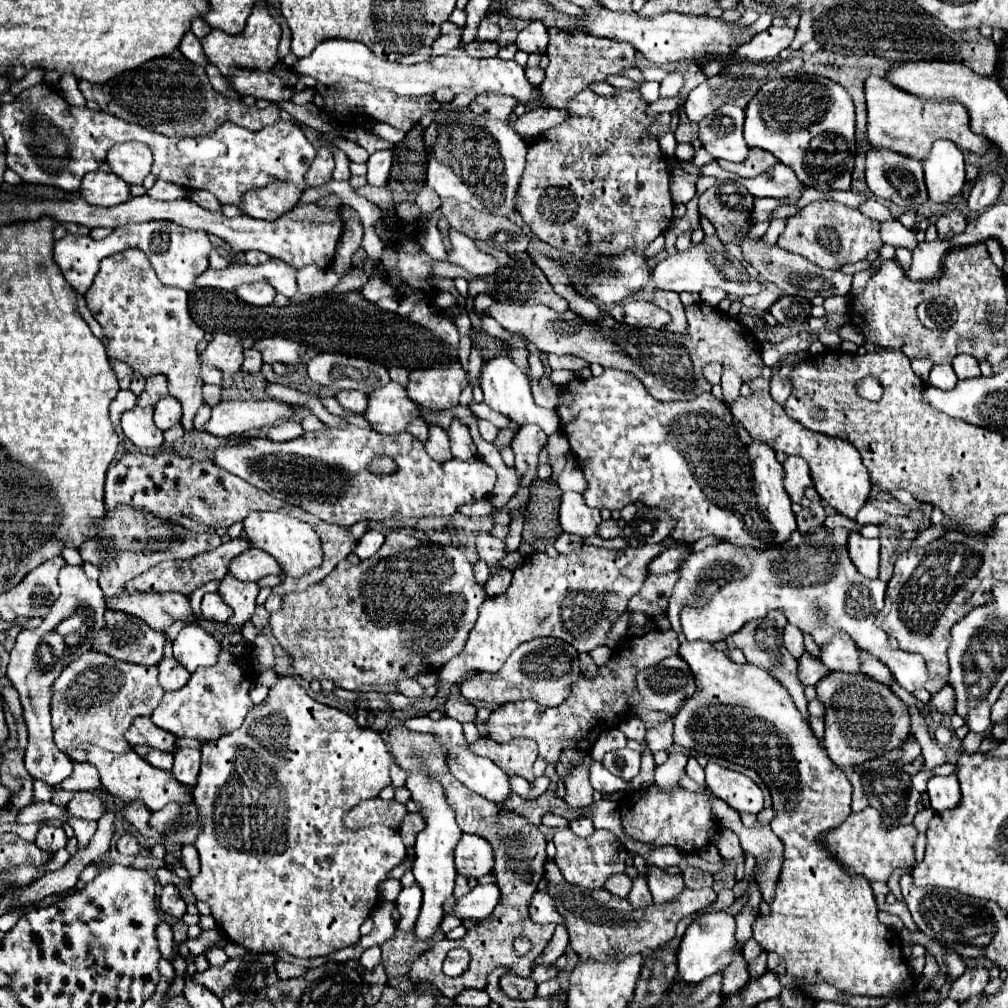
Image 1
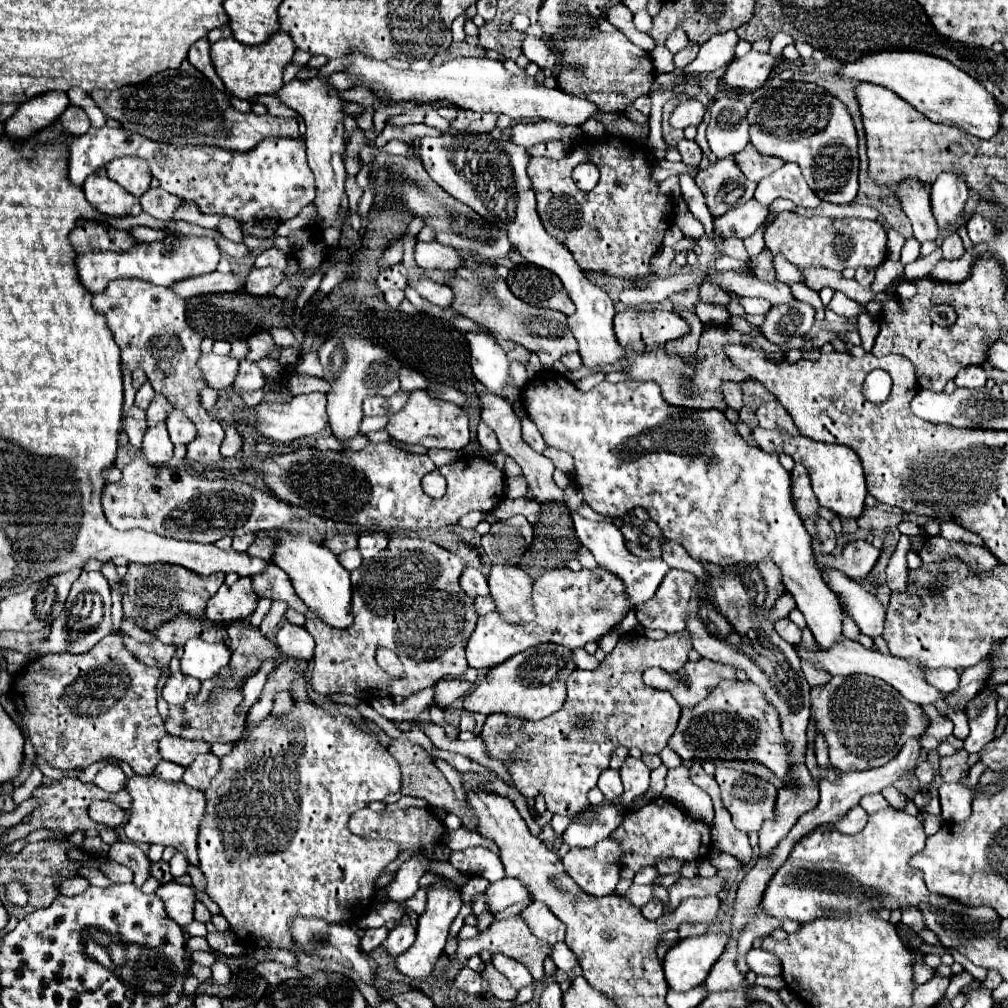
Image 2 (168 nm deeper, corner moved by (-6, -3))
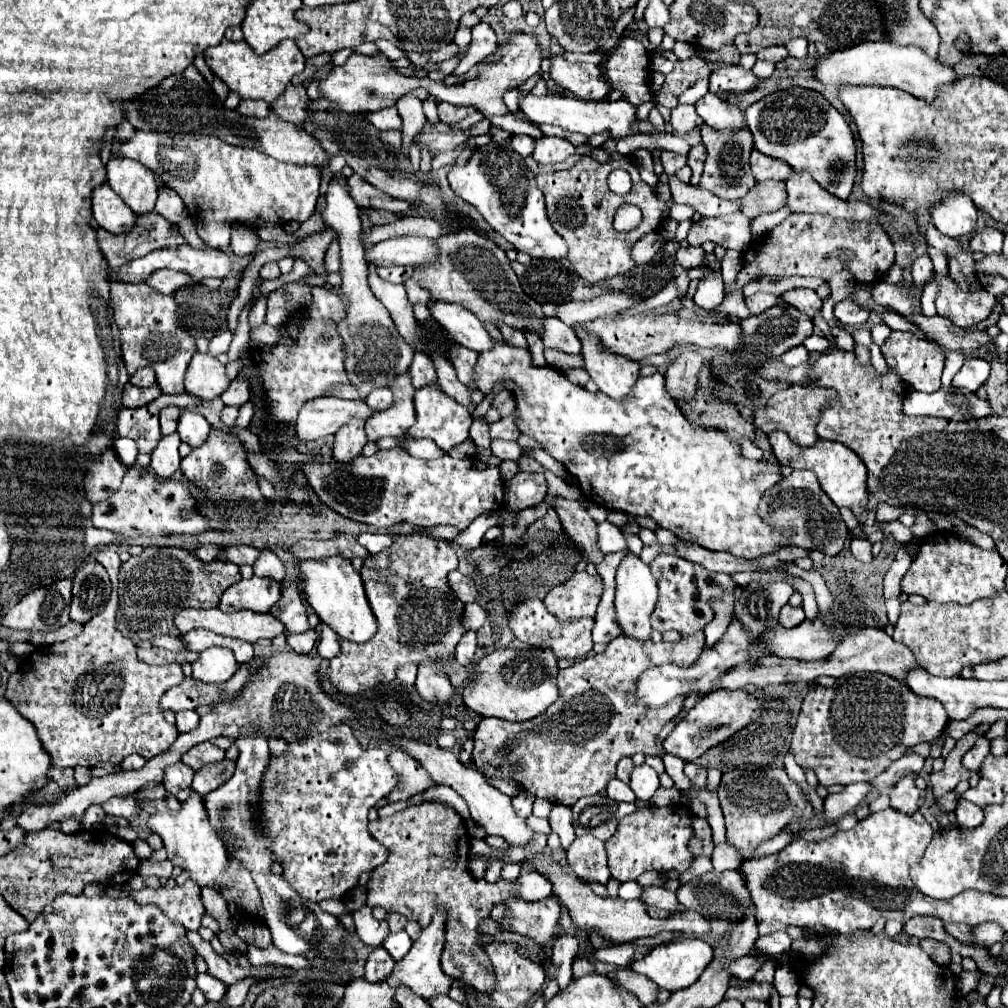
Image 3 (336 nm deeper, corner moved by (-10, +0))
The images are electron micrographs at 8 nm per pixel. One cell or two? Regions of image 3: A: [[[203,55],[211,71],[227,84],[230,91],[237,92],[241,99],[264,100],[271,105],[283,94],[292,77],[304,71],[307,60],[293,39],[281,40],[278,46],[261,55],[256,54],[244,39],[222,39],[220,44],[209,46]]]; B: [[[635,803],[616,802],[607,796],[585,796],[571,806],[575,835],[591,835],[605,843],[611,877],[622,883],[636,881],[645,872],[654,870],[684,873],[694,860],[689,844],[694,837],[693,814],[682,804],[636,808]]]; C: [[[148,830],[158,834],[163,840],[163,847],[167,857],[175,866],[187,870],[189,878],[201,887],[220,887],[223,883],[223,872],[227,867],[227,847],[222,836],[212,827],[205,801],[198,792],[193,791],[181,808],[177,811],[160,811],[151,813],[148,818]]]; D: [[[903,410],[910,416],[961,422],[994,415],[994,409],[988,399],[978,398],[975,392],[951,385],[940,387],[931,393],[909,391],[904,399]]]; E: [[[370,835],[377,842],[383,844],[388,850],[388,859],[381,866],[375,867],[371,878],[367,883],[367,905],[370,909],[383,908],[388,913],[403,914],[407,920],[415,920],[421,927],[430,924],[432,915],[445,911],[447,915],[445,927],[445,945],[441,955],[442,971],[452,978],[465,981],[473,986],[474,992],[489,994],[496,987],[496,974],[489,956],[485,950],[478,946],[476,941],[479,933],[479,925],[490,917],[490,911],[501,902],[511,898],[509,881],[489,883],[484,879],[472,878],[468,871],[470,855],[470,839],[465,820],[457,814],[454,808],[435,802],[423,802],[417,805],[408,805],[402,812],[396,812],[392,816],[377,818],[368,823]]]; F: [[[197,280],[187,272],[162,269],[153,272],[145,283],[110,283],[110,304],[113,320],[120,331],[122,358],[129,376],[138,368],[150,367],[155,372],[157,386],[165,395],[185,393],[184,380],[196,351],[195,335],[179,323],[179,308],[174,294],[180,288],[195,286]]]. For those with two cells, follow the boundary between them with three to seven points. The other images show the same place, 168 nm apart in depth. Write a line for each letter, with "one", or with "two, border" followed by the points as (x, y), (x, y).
A: one
B: two, border (637, 809), (625, 815), (617, 823), (615, 832), (605, 843)
C: one
D: one
E: one
F: two, border (145, 283), (148, 283), (157, 291), (173, 297)

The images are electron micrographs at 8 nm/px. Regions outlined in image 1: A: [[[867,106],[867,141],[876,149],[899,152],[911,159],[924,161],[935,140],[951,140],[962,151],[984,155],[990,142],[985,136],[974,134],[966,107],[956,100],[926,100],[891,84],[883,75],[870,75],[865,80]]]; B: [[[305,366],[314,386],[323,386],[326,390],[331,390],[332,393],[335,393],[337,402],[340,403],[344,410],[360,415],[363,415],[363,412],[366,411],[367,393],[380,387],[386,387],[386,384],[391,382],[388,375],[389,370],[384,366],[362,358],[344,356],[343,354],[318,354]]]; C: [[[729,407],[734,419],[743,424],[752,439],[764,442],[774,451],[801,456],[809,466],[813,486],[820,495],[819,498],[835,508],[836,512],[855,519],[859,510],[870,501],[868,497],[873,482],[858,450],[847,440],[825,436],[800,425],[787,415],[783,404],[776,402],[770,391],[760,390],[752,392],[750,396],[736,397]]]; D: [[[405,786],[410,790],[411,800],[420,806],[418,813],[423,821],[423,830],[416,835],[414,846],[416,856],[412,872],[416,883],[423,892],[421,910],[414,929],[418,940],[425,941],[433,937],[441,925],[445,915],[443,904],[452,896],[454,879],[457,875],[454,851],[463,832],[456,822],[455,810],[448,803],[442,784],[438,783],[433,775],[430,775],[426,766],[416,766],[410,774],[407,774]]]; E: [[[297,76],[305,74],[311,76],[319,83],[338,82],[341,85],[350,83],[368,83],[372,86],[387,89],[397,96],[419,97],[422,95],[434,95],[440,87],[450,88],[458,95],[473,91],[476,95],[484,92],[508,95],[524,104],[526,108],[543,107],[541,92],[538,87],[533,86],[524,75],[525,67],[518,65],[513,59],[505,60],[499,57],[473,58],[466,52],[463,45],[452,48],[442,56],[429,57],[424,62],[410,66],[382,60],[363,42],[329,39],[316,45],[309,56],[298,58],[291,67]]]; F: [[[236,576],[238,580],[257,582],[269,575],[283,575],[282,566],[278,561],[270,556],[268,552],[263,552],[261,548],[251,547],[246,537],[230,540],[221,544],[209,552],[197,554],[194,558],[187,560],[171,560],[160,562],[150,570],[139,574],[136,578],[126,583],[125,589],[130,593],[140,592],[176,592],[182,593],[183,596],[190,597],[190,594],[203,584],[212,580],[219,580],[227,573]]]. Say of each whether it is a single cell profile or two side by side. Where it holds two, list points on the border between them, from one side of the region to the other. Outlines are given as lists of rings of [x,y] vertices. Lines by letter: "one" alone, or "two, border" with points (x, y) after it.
A: one
B: two, border (335, 393), (338, 390), (346, 389), (358, 389), (366, 393)
C: one
D: one
E: one
F: two, border (250, 546), (229, 562), (228, 571)

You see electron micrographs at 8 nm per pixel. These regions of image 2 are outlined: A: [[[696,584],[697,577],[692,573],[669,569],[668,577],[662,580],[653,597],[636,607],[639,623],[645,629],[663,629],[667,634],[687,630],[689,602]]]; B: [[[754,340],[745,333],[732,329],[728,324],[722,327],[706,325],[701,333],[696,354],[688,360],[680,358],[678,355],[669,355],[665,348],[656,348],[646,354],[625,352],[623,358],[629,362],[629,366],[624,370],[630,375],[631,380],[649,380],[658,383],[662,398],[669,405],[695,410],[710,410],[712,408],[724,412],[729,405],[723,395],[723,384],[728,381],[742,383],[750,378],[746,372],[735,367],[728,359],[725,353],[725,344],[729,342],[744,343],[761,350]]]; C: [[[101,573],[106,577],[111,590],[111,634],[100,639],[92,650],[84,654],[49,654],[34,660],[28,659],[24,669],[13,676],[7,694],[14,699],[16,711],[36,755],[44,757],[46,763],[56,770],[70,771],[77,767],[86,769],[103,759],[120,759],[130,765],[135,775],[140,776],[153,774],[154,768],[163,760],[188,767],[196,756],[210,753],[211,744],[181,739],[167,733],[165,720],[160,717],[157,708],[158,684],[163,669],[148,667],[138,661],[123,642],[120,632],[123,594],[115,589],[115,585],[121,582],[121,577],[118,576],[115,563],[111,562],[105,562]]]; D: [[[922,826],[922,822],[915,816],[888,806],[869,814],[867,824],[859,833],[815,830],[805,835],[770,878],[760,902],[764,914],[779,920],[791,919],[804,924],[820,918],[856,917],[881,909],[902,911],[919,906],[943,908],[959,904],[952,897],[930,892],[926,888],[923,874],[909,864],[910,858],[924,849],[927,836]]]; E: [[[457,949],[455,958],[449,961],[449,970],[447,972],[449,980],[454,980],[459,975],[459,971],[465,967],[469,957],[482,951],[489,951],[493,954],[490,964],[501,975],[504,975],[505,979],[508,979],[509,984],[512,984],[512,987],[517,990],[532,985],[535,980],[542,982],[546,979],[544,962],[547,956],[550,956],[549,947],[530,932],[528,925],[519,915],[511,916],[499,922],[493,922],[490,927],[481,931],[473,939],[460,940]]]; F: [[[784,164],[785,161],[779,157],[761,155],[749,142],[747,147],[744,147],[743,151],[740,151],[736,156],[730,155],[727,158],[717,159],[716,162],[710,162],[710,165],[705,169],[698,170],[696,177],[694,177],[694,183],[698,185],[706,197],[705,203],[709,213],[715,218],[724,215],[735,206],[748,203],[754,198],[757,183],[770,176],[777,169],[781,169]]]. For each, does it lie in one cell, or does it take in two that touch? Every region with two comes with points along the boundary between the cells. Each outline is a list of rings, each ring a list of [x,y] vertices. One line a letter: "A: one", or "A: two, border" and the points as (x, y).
A: one
B: one
C: two, border (168, 734), (158, 742), (158, 750), (163, 759)
D: one
E: two, border (493, 954), (500, 952), (515, 958), (529, 971), (534, 980)
F: two, border (735, 156), (735, 163), (741, 172), (756, 184)

